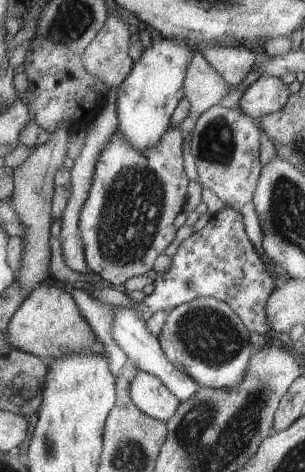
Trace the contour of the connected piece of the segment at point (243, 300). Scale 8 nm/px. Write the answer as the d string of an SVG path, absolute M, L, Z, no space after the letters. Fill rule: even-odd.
M224 205L201 230L181 242L172 259L171 268L160 274L153 284L154 292L134 307L144 320L149 321L158 311L172 311L191 300L208 297L228 303L251 333L264 337L272 334L272 321L268 317L266 305L278 289L279 282L269 273L257 253L246 231L242 212Z

